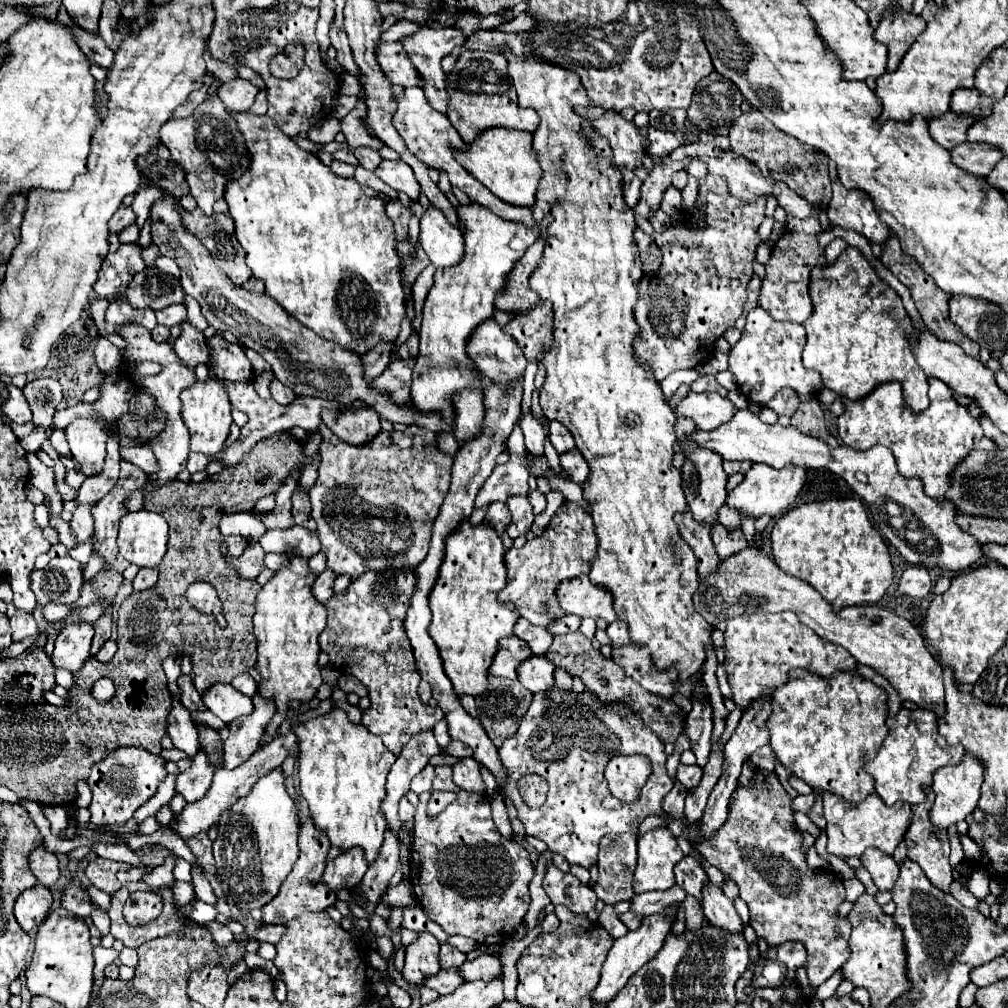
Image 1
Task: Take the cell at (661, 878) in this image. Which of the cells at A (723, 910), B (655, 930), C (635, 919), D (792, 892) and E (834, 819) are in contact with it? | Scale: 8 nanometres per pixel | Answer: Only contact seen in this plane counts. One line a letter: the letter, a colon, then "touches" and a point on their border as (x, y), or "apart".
A: apart
B: apart
C: apart
D: touches (671, 832)
E: apart

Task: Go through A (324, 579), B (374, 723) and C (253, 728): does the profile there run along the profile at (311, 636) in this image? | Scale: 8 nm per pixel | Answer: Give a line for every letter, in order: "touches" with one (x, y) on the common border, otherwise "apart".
A: touches (313, 592)
B: touches (325, 626)
C: touches (274, 704)

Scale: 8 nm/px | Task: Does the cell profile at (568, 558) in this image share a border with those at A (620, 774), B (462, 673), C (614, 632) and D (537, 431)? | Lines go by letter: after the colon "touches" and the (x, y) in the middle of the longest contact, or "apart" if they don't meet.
A: apart
B: touches (503, 588)
C: apart
D: apart

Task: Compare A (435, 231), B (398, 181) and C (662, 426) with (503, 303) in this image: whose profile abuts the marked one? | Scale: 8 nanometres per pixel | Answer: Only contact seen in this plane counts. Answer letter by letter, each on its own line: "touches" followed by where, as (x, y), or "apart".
A: apart
B: apart
C: touches (534, 271)

